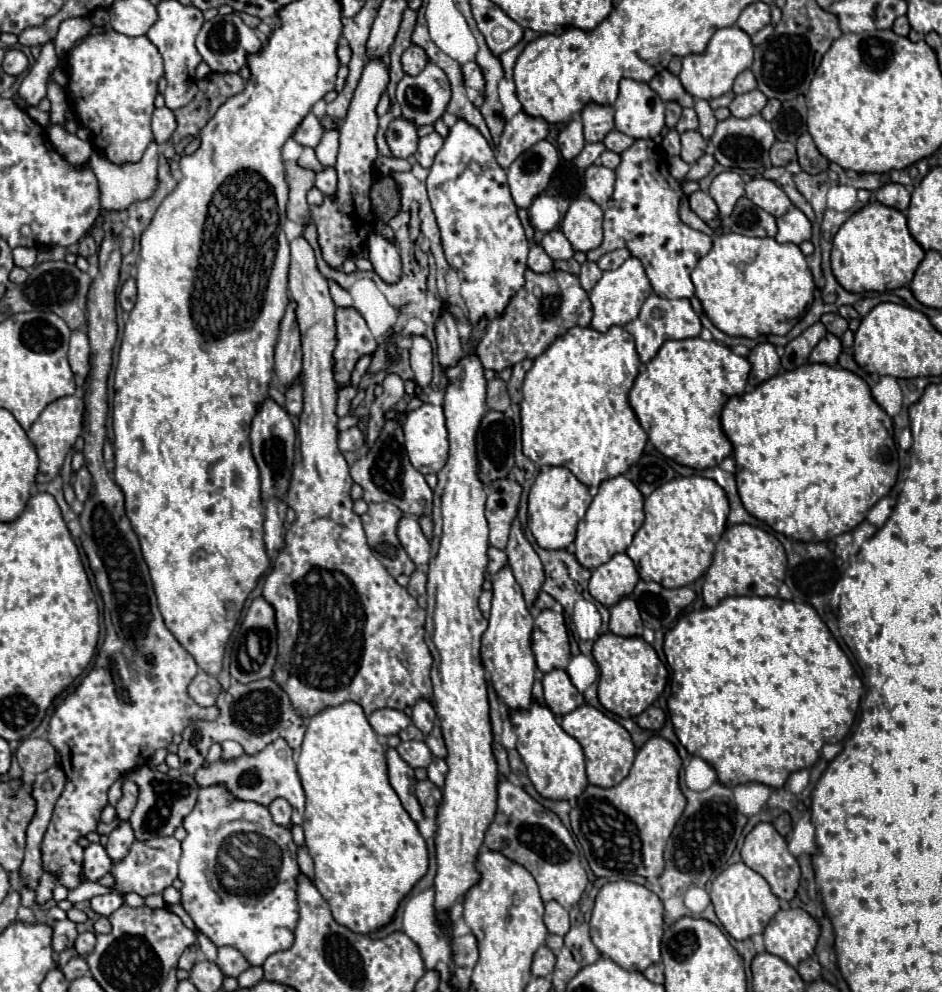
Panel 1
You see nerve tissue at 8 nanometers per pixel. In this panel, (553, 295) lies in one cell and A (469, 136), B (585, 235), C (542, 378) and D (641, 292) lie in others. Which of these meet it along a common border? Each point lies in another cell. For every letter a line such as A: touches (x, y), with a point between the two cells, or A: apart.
A: touches (511, 296)
B: apart
C: touches (559, 336)
D: touches (591, 308)

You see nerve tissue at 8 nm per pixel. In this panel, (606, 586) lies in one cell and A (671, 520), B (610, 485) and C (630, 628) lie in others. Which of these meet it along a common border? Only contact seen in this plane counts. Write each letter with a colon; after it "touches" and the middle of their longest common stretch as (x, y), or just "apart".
A: touches (634, 564)
B: touches (608, 559)
C: touches (619, 600)

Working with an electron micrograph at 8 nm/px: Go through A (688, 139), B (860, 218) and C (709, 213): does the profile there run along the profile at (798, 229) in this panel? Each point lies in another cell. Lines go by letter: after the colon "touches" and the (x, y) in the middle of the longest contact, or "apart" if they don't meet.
A: apart
B: apart
C: apart

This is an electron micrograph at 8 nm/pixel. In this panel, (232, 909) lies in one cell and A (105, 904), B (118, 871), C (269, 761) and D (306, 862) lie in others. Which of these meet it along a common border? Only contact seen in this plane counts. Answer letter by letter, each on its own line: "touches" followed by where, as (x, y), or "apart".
A: apart
B: touches (179, 859)
C: touches (234, 797)
D: touches (296, 859)

